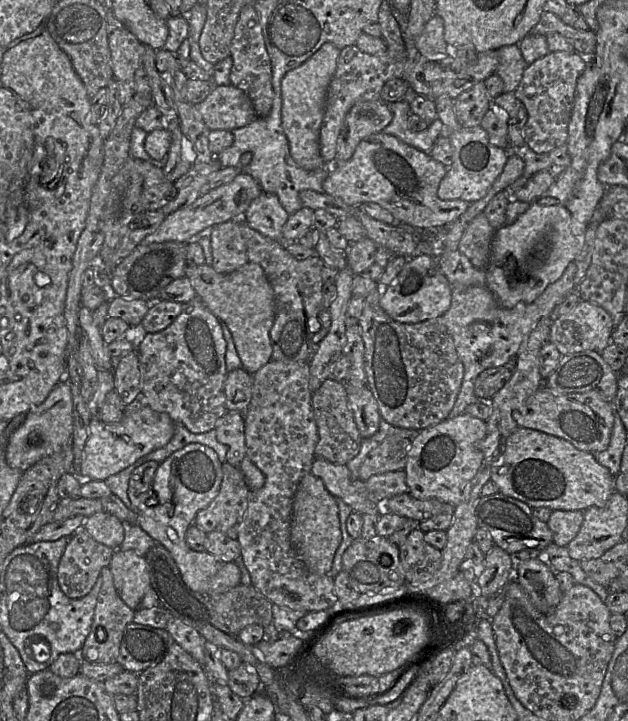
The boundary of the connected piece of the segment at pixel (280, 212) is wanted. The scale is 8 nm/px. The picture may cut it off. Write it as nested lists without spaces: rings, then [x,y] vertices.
[[[262,192],[255,198],[242,219],[265,237],[283,242],[282,231],[289,218],[275,194]]]

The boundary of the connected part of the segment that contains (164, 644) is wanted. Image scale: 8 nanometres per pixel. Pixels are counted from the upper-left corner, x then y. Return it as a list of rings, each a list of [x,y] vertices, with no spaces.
[[[133,621],[123,631],[116,663],[120,664],[124,671],[139,674],[160,663],[174,642],[171,635],[165,629],[154,628]]]

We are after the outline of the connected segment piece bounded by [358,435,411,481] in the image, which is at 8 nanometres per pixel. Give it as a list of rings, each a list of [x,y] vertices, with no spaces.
[[[398,435],[386,437],[365,457],[359,469],[359,479],[366,481],[374,475],[404,470],[410,446],[411,440],[407,438]]]

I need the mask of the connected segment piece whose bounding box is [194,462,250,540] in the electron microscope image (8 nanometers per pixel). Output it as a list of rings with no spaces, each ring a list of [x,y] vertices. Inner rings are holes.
[[[225,462],[221,469],[223,477],[219,492],[205,509],[196,514],[194,524],[205,533],[222,532],[237,540],[250,489],[239,467]]]

